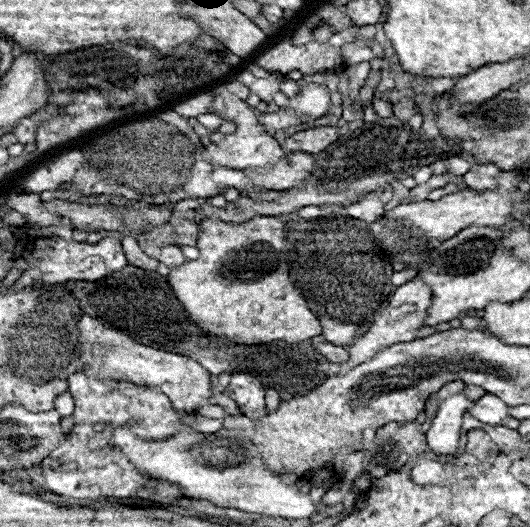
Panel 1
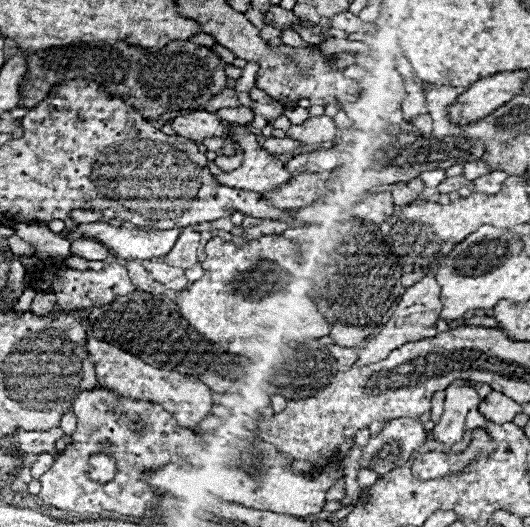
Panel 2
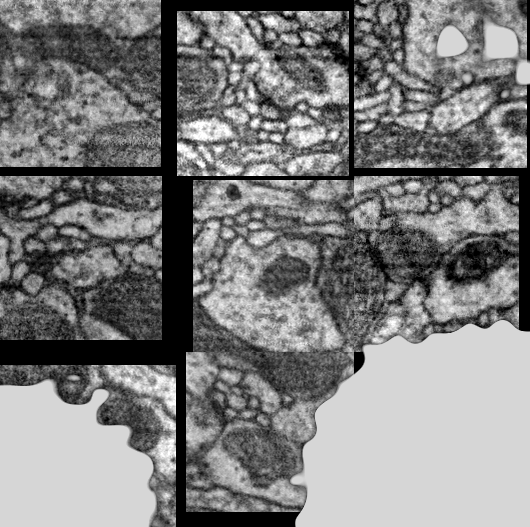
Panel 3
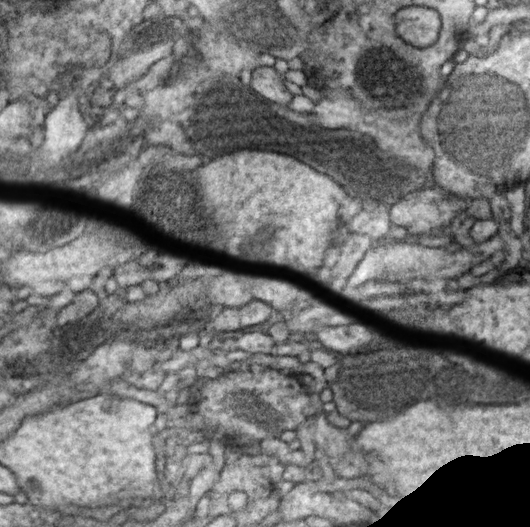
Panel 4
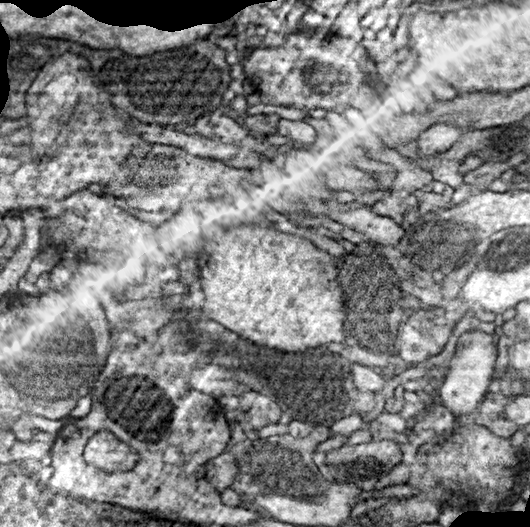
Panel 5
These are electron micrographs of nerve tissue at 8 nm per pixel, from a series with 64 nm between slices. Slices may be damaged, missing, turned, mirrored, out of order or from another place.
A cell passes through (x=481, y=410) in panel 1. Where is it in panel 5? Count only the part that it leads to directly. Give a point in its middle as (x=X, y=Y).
(x=526, y=411)

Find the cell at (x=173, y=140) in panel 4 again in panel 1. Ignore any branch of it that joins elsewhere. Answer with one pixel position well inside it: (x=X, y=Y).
(x=335, y=354)

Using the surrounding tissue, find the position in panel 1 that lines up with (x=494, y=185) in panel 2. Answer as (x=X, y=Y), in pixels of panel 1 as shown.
(x=484, y=180)

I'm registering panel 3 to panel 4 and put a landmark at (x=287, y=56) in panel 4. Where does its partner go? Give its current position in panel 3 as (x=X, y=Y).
(x=243, y=422)

